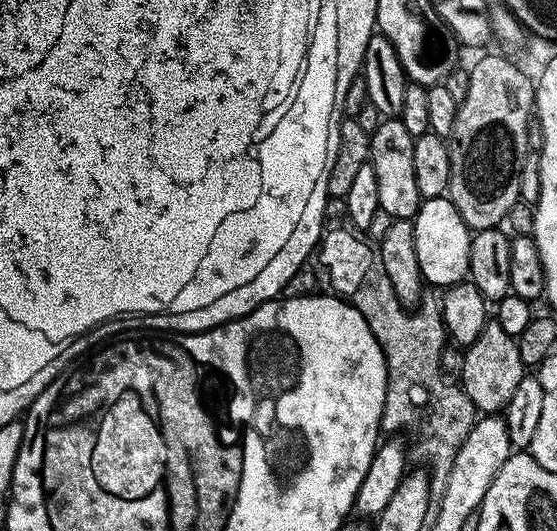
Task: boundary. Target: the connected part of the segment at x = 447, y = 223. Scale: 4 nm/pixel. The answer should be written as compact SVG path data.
M449 196L423 200L422 206L418 208L418 213L412 220L416 231L416 259L420 259L423 282L427 286L442 285L441 287L449 287L459 285L462 281L467 280L470 276L470 239L472 230L464 223L460 211L456 211L456 207L450 202Z

